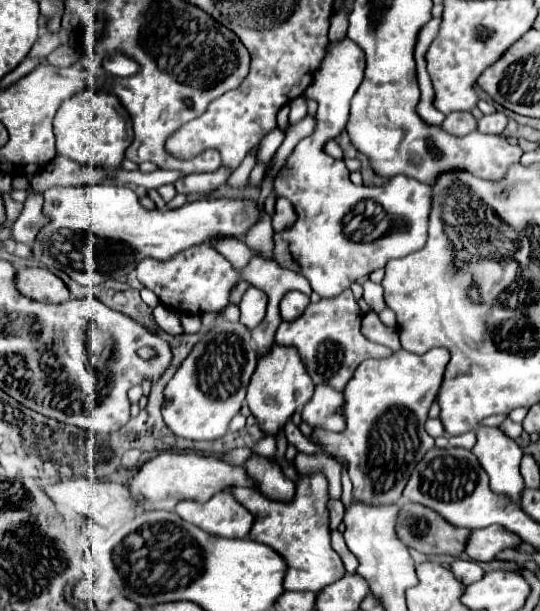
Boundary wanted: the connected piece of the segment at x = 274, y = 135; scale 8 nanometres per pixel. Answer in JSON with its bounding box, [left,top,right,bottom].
[256,127,284,165]

